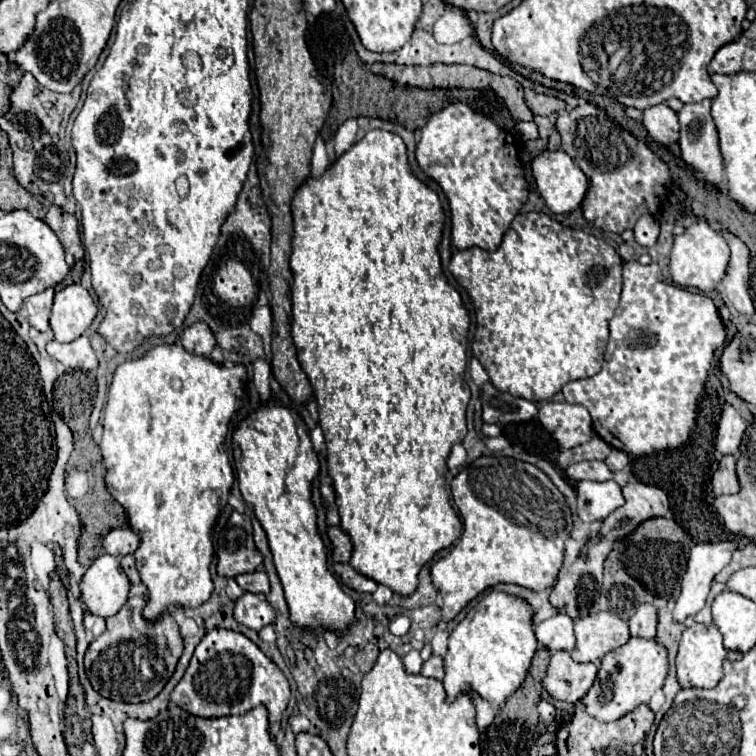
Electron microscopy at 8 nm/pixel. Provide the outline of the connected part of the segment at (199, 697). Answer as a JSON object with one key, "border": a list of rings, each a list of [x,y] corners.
{"border":[[[224,628],[210,630],[194,650],[190,666],[172,690],[170,700],[200,718],[222,718],[230,714],[246,714],[264,704],[270,714],[270,734],[280,730],[282,714],[290,700],[290,686],[278,666],[262,654],[262,650],[244,634]]]}

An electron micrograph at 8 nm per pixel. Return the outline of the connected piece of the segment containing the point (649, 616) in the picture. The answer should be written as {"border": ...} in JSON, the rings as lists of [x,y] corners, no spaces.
{"border":[[[640,604],[634,612],[634,616],[628,620],[630,626],[630,636],[640,636],[640,638],[654,638],[656,636],[656,608],[652,604]]]}

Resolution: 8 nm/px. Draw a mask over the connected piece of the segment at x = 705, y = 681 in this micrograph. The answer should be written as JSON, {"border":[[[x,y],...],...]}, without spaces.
{"border":[[[690,622],[680,638],[678,654],[676,654],[676,676],[682,688],[714,688],[722,680],[722,662],[726,658],[726,650],[722,644],[722,634],[714,624],[698,624]]]}

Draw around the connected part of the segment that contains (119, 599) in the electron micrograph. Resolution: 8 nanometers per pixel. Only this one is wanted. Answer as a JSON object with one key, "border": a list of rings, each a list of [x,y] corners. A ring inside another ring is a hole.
{"border":[[[100,554],[80,580],[80,600],[84,606],[102,618],[114,616],[128,598],[130,582],[112,554]]]}

